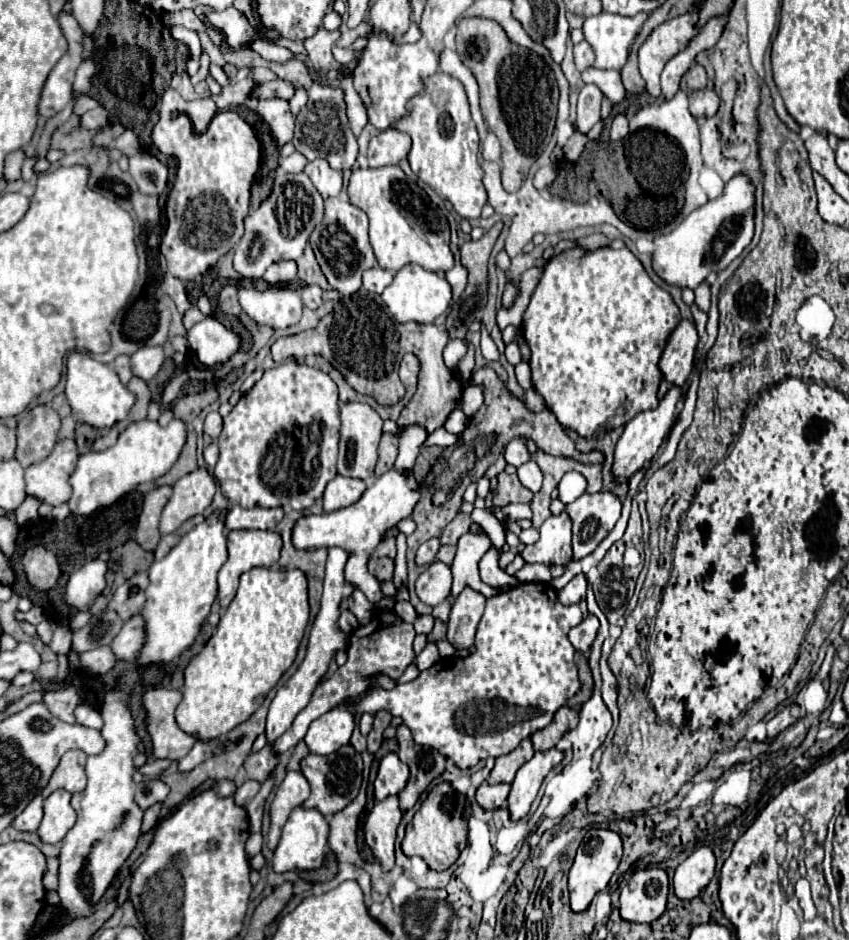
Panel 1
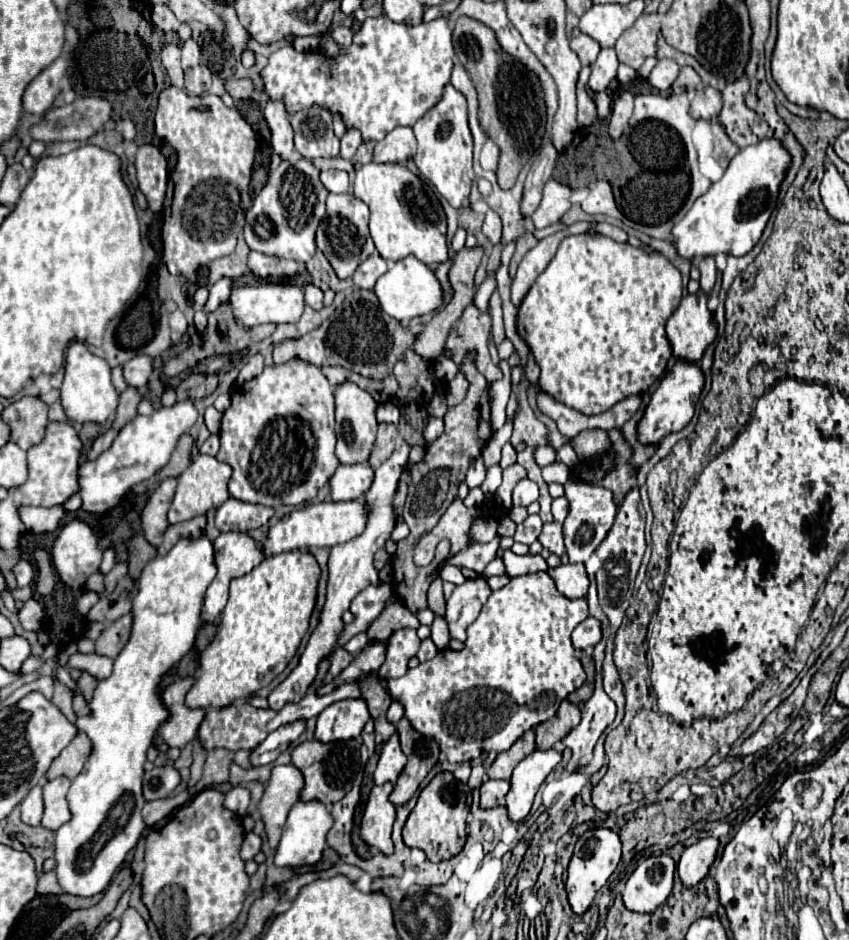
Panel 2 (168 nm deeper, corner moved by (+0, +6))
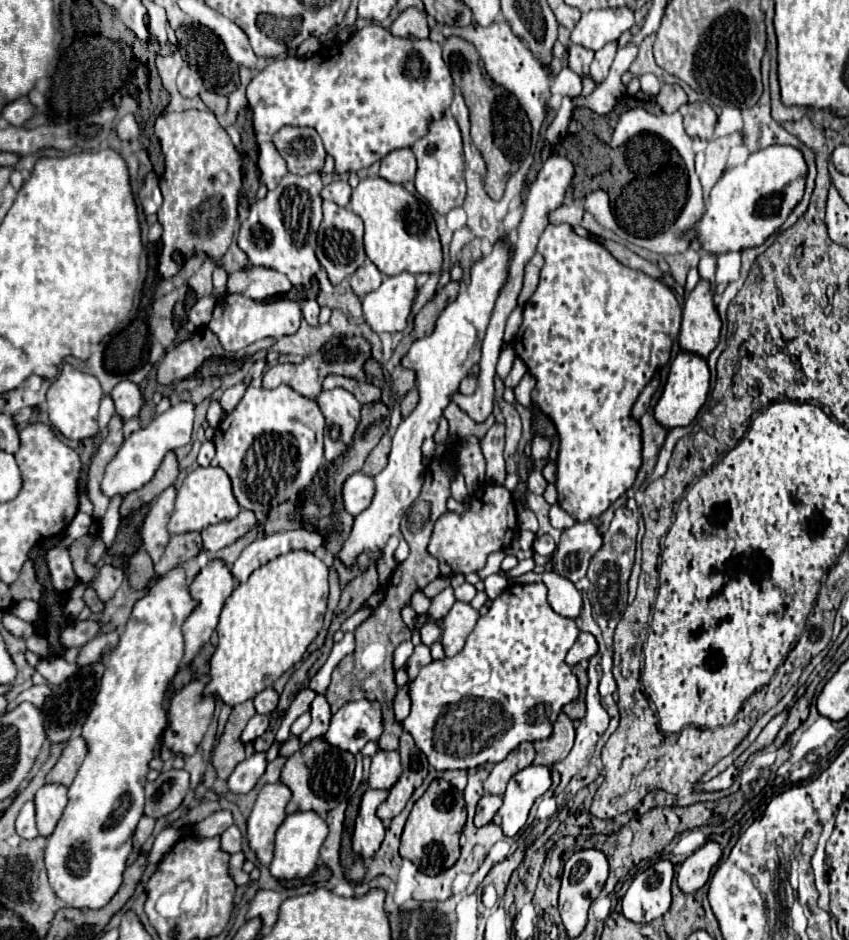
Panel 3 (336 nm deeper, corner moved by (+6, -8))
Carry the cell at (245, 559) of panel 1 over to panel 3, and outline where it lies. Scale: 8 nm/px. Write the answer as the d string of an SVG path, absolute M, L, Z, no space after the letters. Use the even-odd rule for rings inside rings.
M209 560L207 566L195 576L195 580L191 582L189 590L193 592L193 596L197 596L199 600L199 606L191 612L191 616L185 620L183 624L183 638L185 638L185 656L183 656L183 664L189 664L195 654L199 652L199 648L209 642L213 630L217 628L217 622L219 622L219 612L223 608L223 602L225 598L233 592L235 588L235 580L233 580L233 574L231 574L231 568L225 564L225 560Z

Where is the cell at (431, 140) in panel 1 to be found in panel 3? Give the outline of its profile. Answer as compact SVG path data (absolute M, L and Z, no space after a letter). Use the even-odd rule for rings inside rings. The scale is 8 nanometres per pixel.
M445 114L443 118L435 120L429 126L429 132L419 138L411 146L415 158L417 158L417 174L414 185L420 198L439 214L447 214L453 206L461 206L465 200L465 160L463 160L463 144L461 144L461 132L457 126L457 120L451 114Z

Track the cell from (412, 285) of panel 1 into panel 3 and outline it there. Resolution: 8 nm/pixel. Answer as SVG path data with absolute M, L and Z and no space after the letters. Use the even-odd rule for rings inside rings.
M401 272L363 298L363 318L373 332L401 332L409 324L411 308L417 298L415 276Z

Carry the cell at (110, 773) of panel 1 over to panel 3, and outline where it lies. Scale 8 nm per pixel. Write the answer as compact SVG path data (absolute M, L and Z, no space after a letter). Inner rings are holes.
M183 566L171 568L165 576L155 576L149 584L147 594L135 602L119 646L109 654L95 706L89 712L81 732L89 752L73 784L69 786L69 802L57 828L47 838L45 848L45 866L51 888L57 898L71 908L99 910L113 898L113 894L121 886L121 874L127 866L129 854L133 852L133 832L139 818L143 816L143 788L147 782L149 760L153 758L153 748L167 726L167 716L163 710L165 690L177 674L183 658L181 626L185 618L197 608L197 604L199 602L189 592Z

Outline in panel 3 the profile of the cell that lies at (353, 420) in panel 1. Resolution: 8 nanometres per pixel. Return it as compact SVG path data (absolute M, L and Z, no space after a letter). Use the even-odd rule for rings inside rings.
M333 388L329 392L321 392L319 408L325 416L325 458L333 462L341 454L345 454L351 444L361 416L361 404L355 396L343 388Z

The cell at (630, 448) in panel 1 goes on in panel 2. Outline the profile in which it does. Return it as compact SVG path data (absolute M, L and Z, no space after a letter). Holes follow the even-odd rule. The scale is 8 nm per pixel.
M677 360L673 364L673 368L665 374L665 378L661 380L659 388L651 396L651 402L639 422L639 440L645 444L661 442L663 436L683 430L695 414L695 404L701 396L703 384L705 384L705 374L699 364L687 362L687 360Z

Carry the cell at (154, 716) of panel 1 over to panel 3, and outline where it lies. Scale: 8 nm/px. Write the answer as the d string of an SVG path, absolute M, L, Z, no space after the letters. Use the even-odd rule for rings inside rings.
M193 680L189 682L183 690L179 690L173 698L171 698L171 704L169 704L169 712L167 712L167 728L163 732L163 744L173 752L173 754L183 754L183 756L191 756L195 754L203 734L207 732L207 726L211 722L211 716L213 716L213 708L215 708L215 700L213 698L203 698L201 692L203 692L205 684L199 682L199 680Z

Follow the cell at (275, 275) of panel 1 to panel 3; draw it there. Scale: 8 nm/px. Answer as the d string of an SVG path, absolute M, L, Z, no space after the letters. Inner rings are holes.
M247 266L229 276L227 290L231 294L237 292L237 294L243 294L253 300L265 300L265 298L289 292L291 282L285 274L281 274L273 268Z

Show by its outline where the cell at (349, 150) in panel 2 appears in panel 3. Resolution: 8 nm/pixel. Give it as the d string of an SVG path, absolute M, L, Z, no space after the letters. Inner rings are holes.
M321 172L307 176L285 174L277 188L269 190L263 200L257 200L251 206L237 236L237 244L251 264L283 272L293 286L305 286L315 278L321 268L315 258L315 236L323 218L319 196L321 188Z

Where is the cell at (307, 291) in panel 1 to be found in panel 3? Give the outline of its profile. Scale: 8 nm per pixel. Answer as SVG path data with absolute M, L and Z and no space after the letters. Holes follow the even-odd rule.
M305 300L301 304L301 312L303 312L303 318L307 320L307 324L311 326L317 326L317 316L319 316L319 304L315 300Z

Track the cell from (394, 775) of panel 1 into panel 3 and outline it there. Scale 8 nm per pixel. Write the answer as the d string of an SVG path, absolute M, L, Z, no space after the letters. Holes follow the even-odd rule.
M379 750L373 756L373 762L371 762L369 786L389 790L399 780L399 776L401 776L399 752L383 752L383 750Z

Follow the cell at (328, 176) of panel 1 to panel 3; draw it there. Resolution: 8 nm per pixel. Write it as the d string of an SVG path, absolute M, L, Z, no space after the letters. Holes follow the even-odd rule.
M347 180L331 182L329 186L325 186L321 190L321 198L323 200L331 200L331 202L335 202L339 206L347 206L349 198L351 198L351 186L347 184Z

